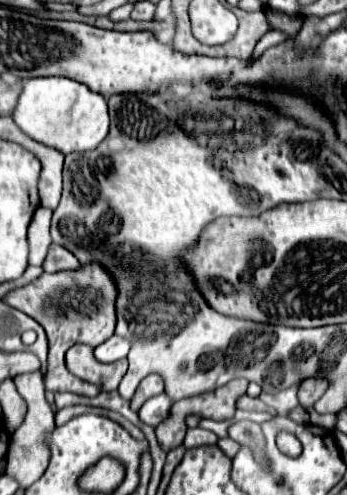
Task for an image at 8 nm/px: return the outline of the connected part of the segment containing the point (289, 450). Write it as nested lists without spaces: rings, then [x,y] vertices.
[[[285,431],[279,433],[277,435],[277,445],[285,455],[291,455],[291,457],[299,457],[299,453],[301,453],[301,443],[291,433],[285,433]]]

